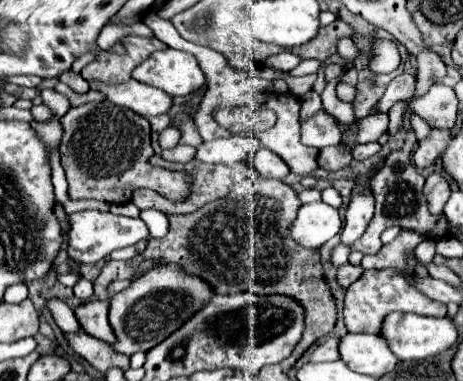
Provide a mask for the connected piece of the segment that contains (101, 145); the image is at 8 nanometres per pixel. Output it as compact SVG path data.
M110 102L82 104L70 108L62 118L64 136L60 142L60 162L68 180L68 196L72 200L94 198L108 204L126 204L136 188L150 188L172 202L184 202L192 194L192 174L168 172L154 168L148 160L152 156L150 124L132 110L118 108Z

